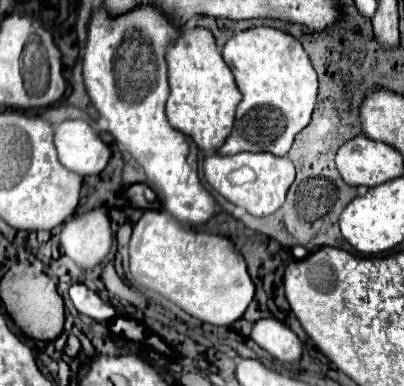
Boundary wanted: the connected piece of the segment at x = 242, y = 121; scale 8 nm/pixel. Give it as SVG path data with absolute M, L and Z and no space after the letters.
M258 26L234 34L222 48L222 58L236 78L242 102L236 110L234 130L218 154L270 152L286 156L294 136L310 124L318 92L318 78L302 44L282 30Z

